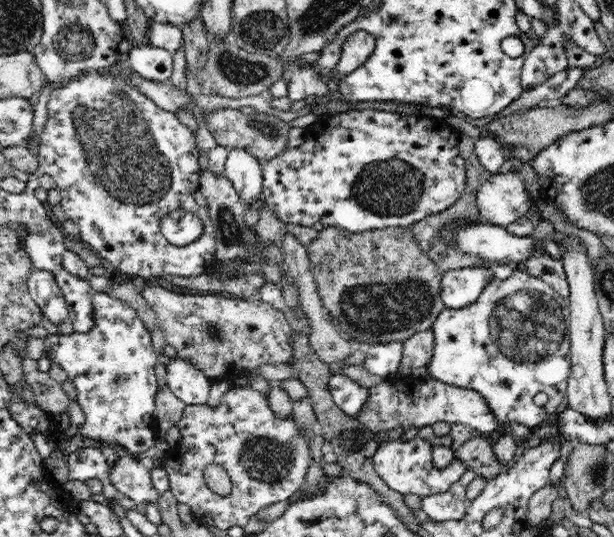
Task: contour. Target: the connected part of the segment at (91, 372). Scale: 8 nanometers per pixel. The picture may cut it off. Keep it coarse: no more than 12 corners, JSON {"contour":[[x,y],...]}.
{"contour":[[92,297],[87,333],[48,334],[74,383],[82,437],[154,446],[150,331],[130,305]]}

